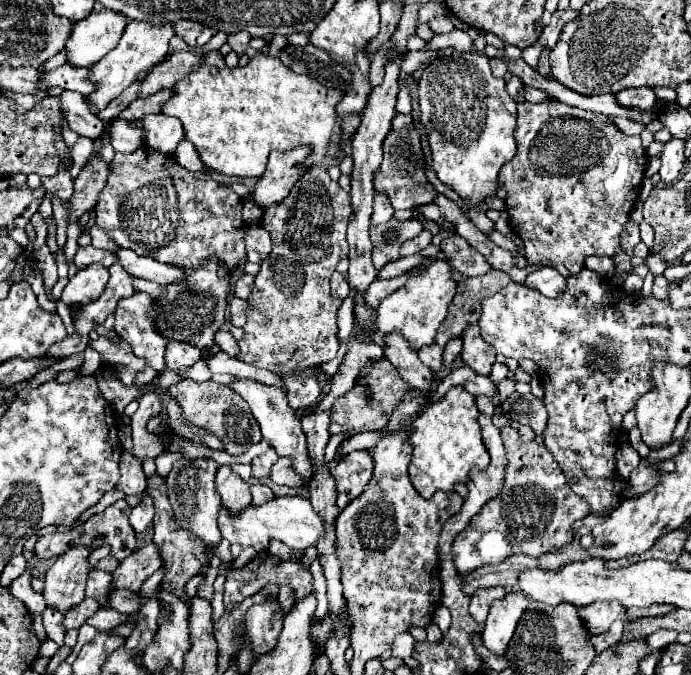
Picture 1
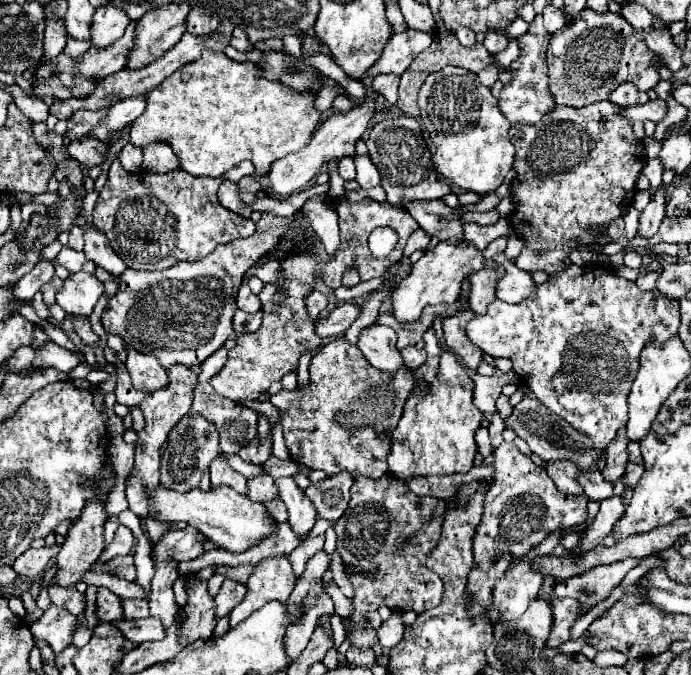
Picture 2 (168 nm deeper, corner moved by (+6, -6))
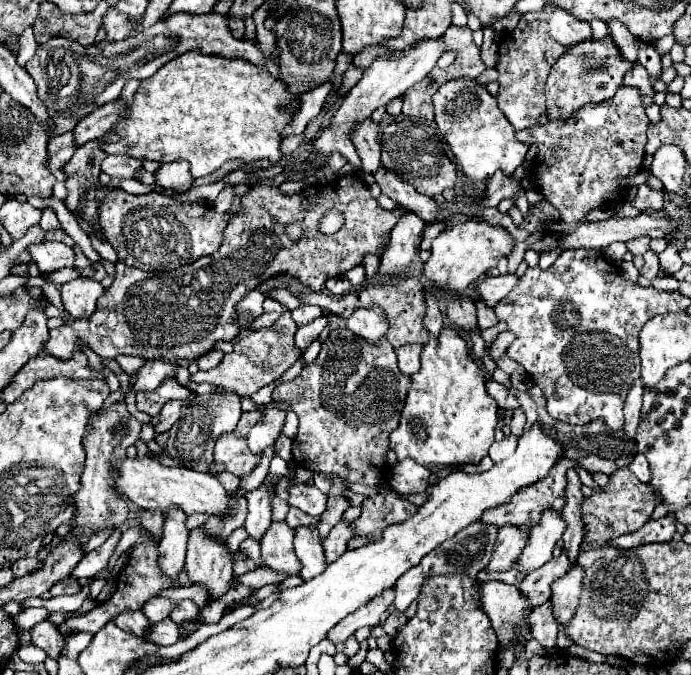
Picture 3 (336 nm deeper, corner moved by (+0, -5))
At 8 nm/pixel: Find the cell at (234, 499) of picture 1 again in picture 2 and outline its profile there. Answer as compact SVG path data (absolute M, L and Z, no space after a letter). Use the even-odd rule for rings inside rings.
M221 455L211 461L209 471L211 471L211 485L213 487L217 487L219 483L227 483L229 487L239 491L241 495L247 493L247 479L241 473L237 473L235 469L231 469L229 463Z

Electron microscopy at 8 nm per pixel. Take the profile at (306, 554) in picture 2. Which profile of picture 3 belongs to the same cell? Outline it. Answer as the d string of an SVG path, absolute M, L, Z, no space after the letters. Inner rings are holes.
M337 328L331 330L313 364L303 368L295 380L277 384L273 390L273 402L287 404L299 416L293 460L301 468L335 474L335 482L339 482L331 486L327 510L317 524L321 540L349 508L341 482L379 484L385 478L389 434L397 428L409 386L411 378L397 370L397 354L387 338L371 346L351 330Z

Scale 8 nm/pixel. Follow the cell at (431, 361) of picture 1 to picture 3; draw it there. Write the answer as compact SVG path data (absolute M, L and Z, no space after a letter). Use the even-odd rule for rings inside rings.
M405 344L401 348L397 348L397 360L399 360L399 368L405 374L415 374L419 370L419 362L421 362L421 344Z

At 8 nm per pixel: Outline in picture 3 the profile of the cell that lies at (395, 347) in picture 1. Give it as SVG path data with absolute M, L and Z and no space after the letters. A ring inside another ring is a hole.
M379 306L373 308L359 308L353 312L353 316L347 318L347 328L365 338L371 344L377 344L379 338L383 338L389 332L389 322Z

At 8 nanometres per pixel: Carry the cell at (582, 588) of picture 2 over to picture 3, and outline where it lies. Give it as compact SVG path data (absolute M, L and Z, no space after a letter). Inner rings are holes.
M573 566L573 570L569 570L569 574L565 574L565 578L559 578L557 582L553 582L553 612L559 624L569 622L569 618L573 618L573 612L577 608L581 590L583 586L583 570L581 566Z

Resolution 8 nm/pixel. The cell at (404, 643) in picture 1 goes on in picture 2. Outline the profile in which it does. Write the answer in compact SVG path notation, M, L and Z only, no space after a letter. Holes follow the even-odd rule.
M391 609L393 615L389 619L383 621L383 625L377 629L377 637L379 637L379 643L381 647L385 649L391 649L395 647L395 643L399 643L399 639L403 639L403 621L401 621L401 609Z

